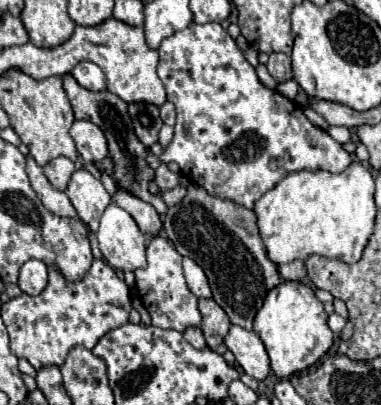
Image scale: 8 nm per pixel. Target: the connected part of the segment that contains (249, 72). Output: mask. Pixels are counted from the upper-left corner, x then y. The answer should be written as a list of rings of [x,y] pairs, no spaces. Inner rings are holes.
[[[192,24],[184,32],[176,32],[160,44],[158,76],[166,88],[168,100],[176,106],[176,126],[172,142],[162,148],[160,156],[148,152],[146,162],[156,170],[162,162],[176,162],[182,174],[206,188],[208,194],[234,200],[246,208],[254,208],[256,200],[272,190],[288,172],[318,170],[342,172],[352,164],[350,154],[324,130],[316,128],[292,100],[280,92],[262,86],[254,68],[244,58],[242,50],[220,24]]]

